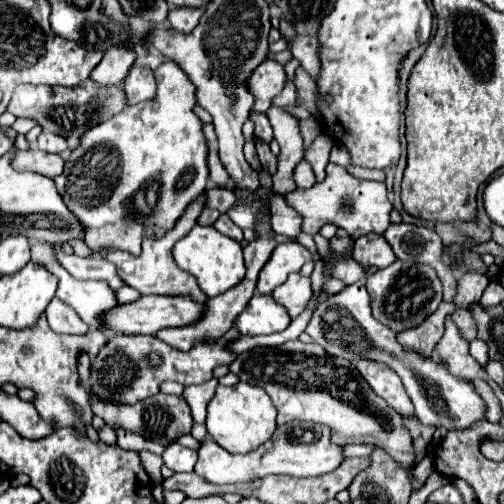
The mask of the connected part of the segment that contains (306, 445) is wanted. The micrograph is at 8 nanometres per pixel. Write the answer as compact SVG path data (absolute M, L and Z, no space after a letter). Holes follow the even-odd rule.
M289 422L283 424L275 430L271 440L261 444L257 450L235 456L229 454L225 448L215 444L215 440L205 440L199 448L199 458L195 464L195 472L203 476L209 484L235 484L235 482L251 482L255 478L263 478L267 474L287 474L287 476L319 476L325 472L335 470L343 462L341 448L331 444L329 440L329 428L323 424L313 424L313 422ZM297 424L297 430L295 430Z

